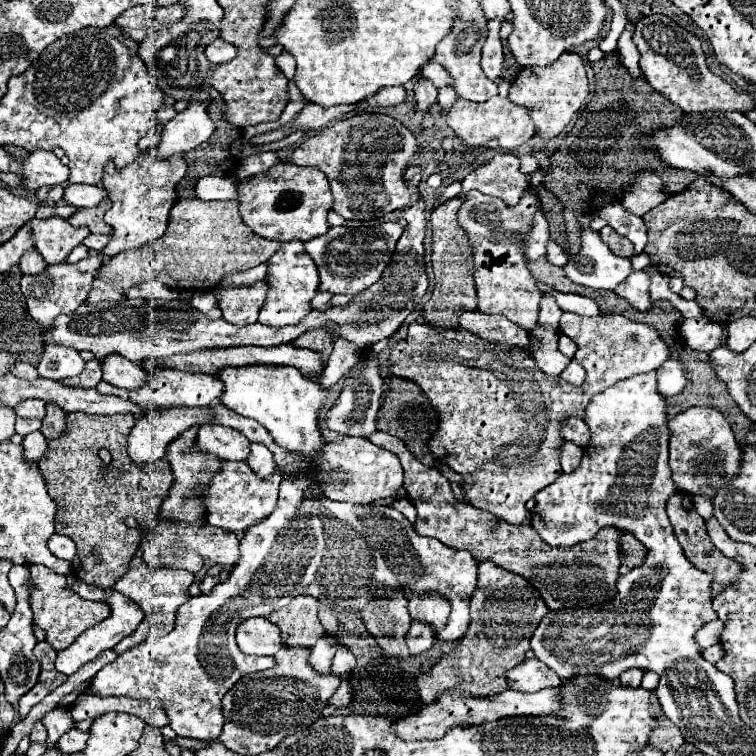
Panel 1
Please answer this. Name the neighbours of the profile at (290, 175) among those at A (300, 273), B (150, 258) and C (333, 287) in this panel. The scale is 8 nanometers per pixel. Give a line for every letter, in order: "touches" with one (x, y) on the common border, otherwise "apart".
A: touches (292, 240)
B: touches (251, 227)
C: touches (317, 236)

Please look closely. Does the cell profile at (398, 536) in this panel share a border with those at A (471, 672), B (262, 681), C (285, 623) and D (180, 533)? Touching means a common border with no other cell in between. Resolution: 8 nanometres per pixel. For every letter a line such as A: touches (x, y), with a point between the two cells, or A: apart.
A: touches (469, 601)
B: touches (231, 687)
C: touches (294, 598)
D: touches (239, 555)

